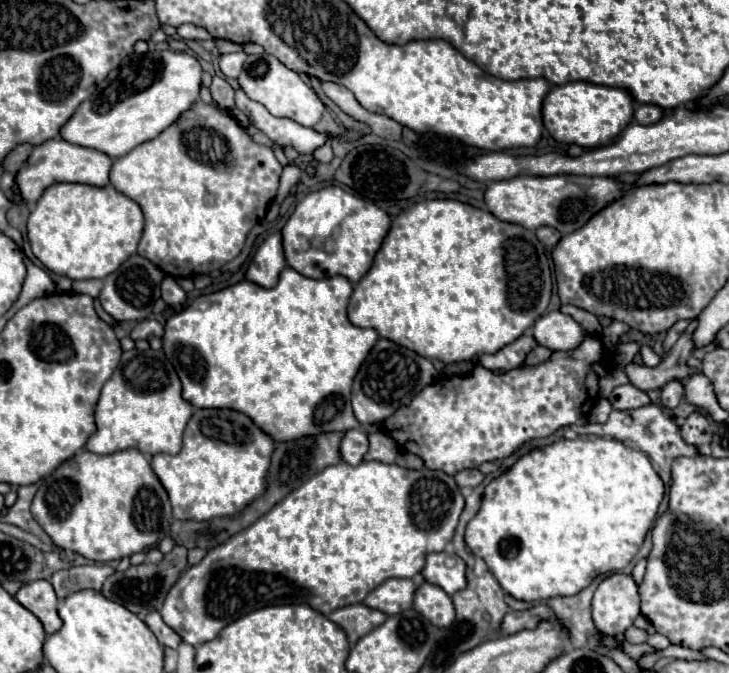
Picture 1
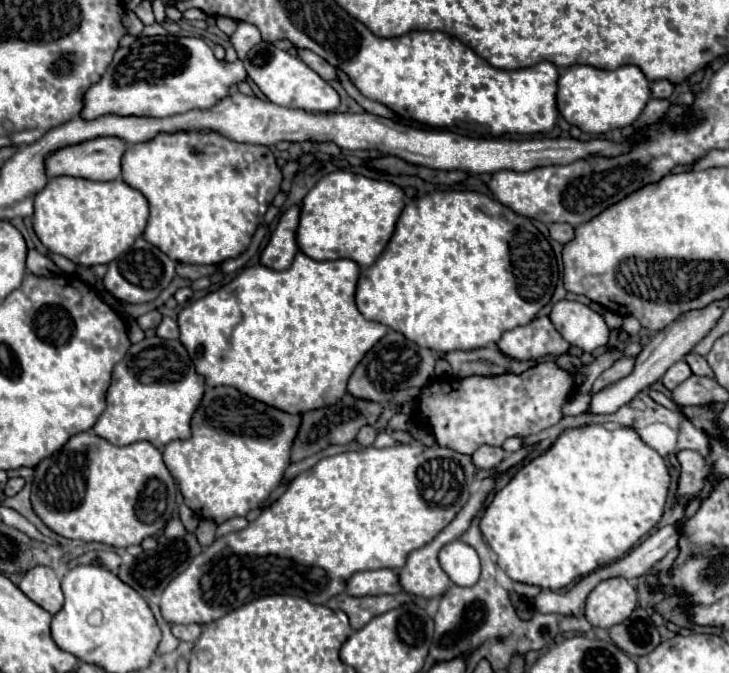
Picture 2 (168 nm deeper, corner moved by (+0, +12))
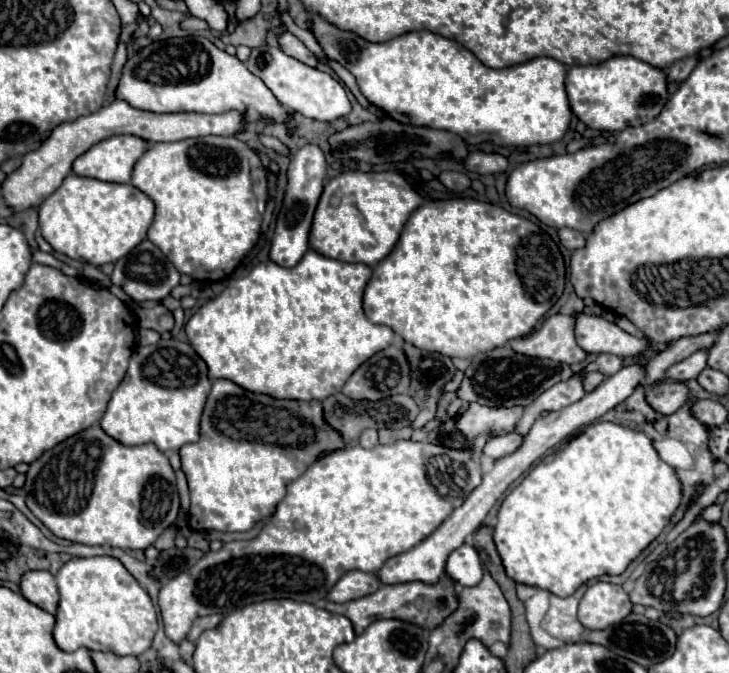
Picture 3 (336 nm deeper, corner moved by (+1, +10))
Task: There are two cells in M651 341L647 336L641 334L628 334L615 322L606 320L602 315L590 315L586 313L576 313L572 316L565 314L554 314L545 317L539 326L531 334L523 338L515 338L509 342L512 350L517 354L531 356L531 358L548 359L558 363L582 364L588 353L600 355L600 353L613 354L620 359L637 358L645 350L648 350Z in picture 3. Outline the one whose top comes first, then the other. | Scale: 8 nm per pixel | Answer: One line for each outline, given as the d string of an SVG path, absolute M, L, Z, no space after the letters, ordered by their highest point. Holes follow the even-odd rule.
M583 312L574 314L574 319L576 342L587 353L613 354L620 359L637 358L652 344L647 336L628 334L602 315L592 316Z
M554 314L545 317L531 334L509 342L517 354L531 358L548 359L558 363L582 364L588 353L576 342L574 315Z

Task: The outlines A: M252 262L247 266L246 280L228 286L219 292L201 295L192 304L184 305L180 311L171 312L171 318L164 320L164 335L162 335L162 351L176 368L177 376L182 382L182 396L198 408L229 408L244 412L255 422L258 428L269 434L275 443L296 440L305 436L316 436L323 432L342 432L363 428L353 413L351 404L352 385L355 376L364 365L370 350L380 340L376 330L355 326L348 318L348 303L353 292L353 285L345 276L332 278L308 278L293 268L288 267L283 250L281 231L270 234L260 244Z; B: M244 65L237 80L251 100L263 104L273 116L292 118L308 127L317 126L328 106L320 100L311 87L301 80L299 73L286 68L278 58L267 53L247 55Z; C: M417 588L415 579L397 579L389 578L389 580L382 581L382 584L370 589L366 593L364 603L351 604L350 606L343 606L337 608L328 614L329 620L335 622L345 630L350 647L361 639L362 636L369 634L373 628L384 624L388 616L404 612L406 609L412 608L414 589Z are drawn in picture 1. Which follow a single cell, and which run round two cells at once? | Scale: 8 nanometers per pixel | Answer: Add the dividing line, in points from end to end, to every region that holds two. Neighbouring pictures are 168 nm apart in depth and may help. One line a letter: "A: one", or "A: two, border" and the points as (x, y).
A: two, border (287, 267), (278, 276), (276, 284), (271, 287), (263, 287), (254, 281), (246, 279)
B: one
C: two, border (364, 602), (366, 605), (383, 611), (388, 615)

